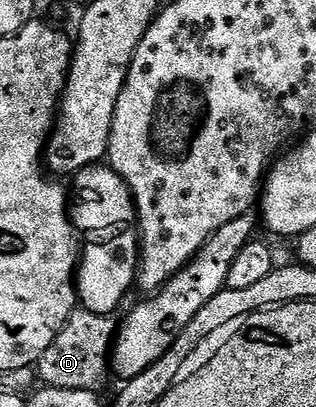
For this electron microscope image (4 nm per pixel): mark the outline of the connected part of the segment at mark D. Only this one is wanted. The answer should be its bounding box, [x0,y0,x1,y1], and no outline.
[36,307,118,391]

